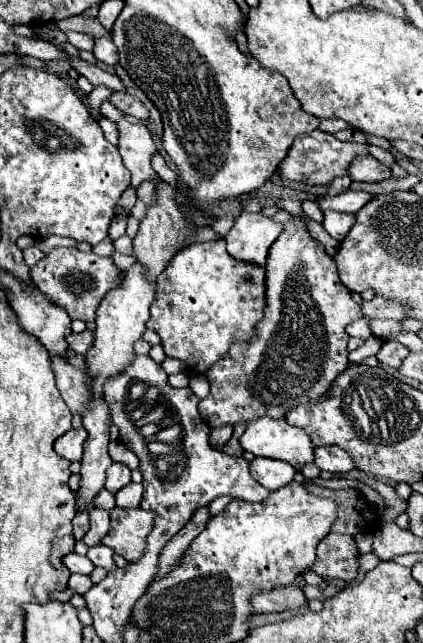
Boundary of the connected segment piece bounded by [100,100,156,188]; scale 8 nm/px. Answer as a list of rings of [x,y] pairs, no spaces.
[[[104,100],[100,104],[100,112],[104,118],[116,122],[120,130],[118,150],[124,158],[126,168],[132,172],[132,186],[138,188],[144,180],[154,180],[156,172],[150,166],[150,158],[156,150],[156,144],[148,126],[144,122],[132,124],[126,116],[122,116],[122,112],[118,112],[118,108],[114,108],[114,104],[110,104],[110,100]]]

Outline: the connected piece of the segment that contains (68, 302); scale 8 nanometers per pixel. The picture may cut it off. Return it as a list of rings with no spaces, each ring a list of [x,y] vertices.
[[[54,248],[50,250],[34,268],[30,268],[30,278],[46,296],[66,308],[70,318],[94,320],[96,308],[108,290],[116,288],[122,280],[122,272],[114,266],[111,257],[98,256],[94,252],[82,252],[78,248]]]

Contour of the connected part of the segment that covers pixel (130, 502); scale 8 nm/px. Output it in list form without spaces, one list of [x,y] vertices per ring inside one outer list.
[[[130,484],[126,488],[122,488],[122,492],[118,492],[116,496],[116,506],[122,508],[136,508],[142,500],[142,484]]]

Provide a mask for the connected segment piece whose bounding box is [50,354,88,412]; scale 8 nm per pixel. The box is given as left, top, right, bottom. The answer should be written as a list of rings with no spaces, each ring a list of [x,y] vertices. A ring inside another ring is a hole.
[[[50,354],[52,370],[56,374],[56,386],[72,412],[80,412],[86,406],[86,376],[78,372],[64,356]]]

